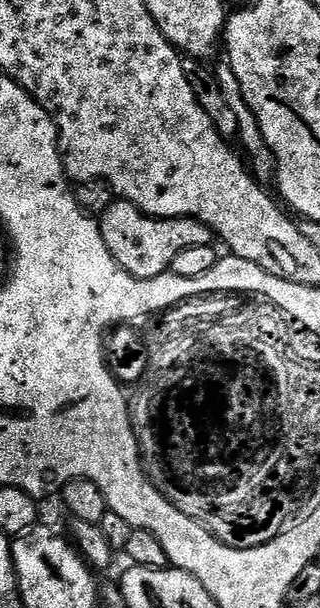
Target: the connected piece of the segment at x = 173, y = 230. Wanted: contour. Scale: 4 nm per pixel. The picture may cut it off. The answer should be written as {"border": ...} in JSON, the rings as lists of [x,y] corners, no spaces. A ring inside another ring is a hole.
{"border":[[[116,199],[115,203],[98,217],[99,229],[105,238],[105,246],[109,246],[109,254],[129,274],[142,280],[157,278],[170,269],[173,258],[181,254],[181,250],[190,250],[193,246],[211,244],[213,233],[201,221],[194,218],[178,220],[161,220],[157,216],[147,216],[135,204],[128,200]]]}

